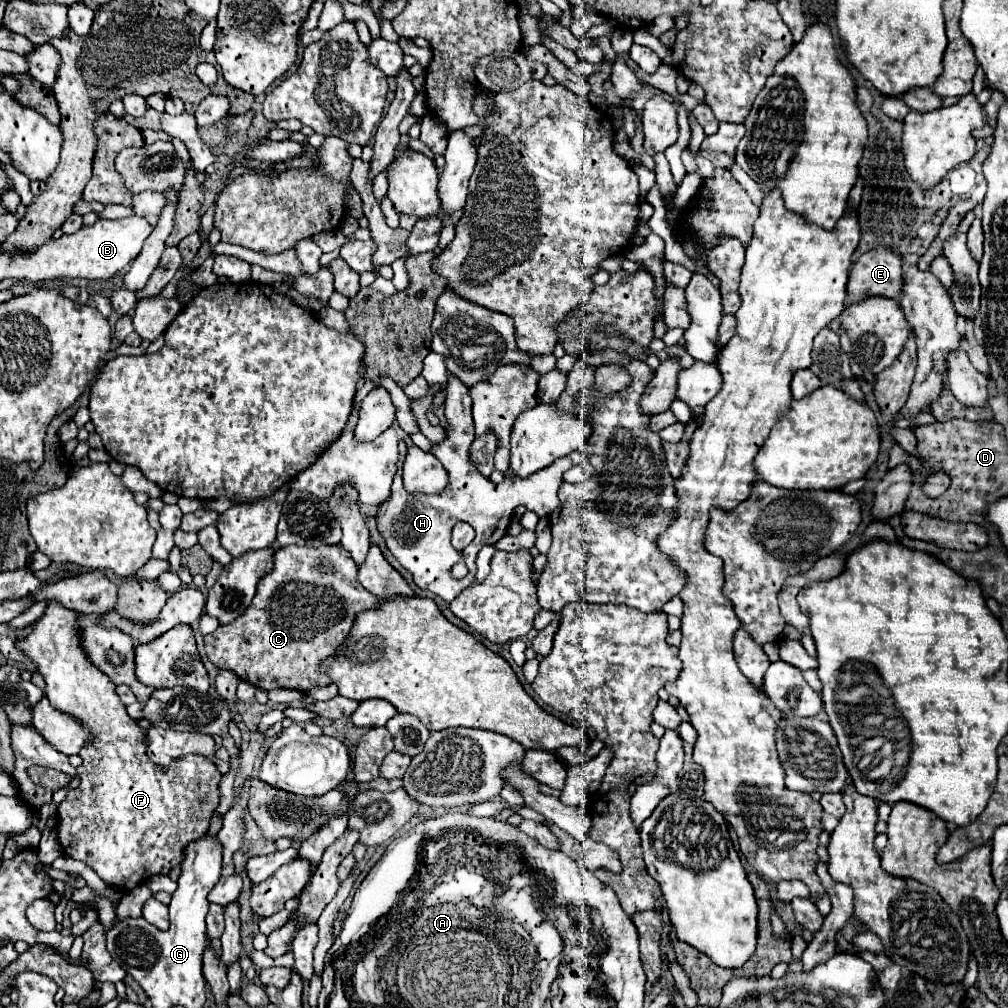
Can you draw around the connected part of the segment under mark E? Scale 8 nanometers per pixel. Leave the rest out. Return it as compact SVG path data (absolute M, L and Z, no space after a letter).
M874 248L862 254L850 270L848 302L860 302L868 296L898 298L902 284L902 258L888 248Z

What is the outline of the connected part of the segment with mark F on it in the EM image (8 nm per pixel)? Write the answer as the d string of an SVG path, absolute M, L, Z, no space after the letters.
M50 600L46 612L36 620L36 628L20 640L18 648L38 664L38 672L46 680L46 696L50 704L76 716L86 728L90 728L92 740L80 750L82 766L78 766L80 786L70 790L66 800L58 806L58 840L62 852L74 860L86 862L106 884L120 890L132 890L146 882L154 874L168 874L170 868L182 862L182 850L194 838L200 838L208 830L208 818L220 803L219 783L222 774L210 758L198 754L186 754L173 761L170 768L162 768L146 756L146 730L126 714L126 706L114 692L114 684L96 666L90 664L80 648L78 612L64 608L60 602Z

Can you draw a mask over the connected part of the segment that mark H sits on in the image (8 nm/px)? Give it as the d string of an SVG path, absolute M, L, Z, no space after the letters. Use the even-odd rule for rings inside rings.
M450 374L448 386L446 386L446 402L444 402L444 416L450 422L450 428L446 430L448 438L442 444L434 444L430 450L448 470L450 486L438 496L408 494L404 490L402 479L406 444L404 441L400 441L392 496L388 502L378 506L378 514L376 514L376 524L378 524L380 534L386 540L386 546L398 558L398 562L414 576L416 586L440 596L446 602L452 602L466 586L472 584L472 580L476 576L478 552L482 550L482 546L494 544L506 534L506 530L512 522L512 516L514 516L514 508L522 504L528 510L536 512L540 518L546 518L548 514L552 514L558 506L556 492L562 484L562 474L586 458L582 450L576 450L576 452L556 460L552 466L540 470L538 474L532 474L528 478L518 478L514 474L508 474L504 478L504 482L494 484L490 478L484 478L476 470L476 464L470 460L470 454L468 454L468 450L474 442L474 422L472 422L470 408L472 408L472 398L468 394L468 388L458 378L452 378L452 374ZM460 520L468 522L476 530L476 538L464 550L456 550L450 544L450 532L452 532L454 524ZM460 560L468 566L468 576L462 580L454 580L450 576L450 568Z

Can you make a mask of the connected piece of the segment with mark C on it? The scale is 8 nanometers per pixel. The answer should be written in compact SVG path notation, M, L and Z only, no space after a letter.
M340 544L336 546L284 546L274 552L274 568L258 582L258 592L244 612L244 616L236 618L228 626L218 626L216 632L204 638L206 656L218 668L226 668L238 674L240 680L250 682L262 690L274 688L296 688L310 690L314 686L330 684L328 676L320 674L318 664L336 652L336 646L346 638L350 626L354 622L356 612L376 608L380 600L364 590L364 586L356 578L358 566L352 562L348 550Z

